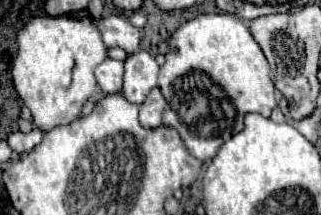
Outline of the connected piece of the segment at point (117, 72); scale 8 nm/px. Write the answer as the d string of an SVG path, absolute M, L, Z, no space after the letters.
M107 57L95 69L95 79L103 93L119 93L123 87L123 61L115 61Z

